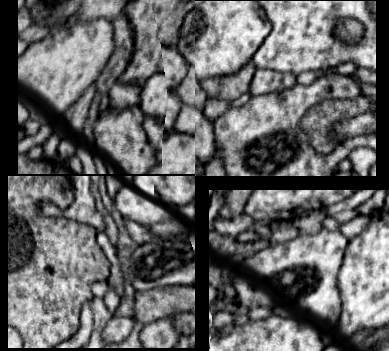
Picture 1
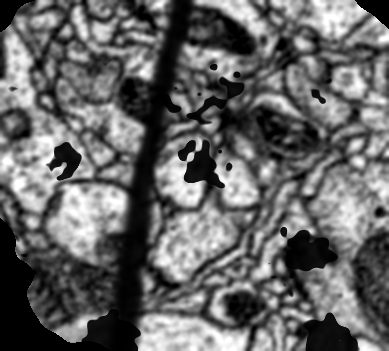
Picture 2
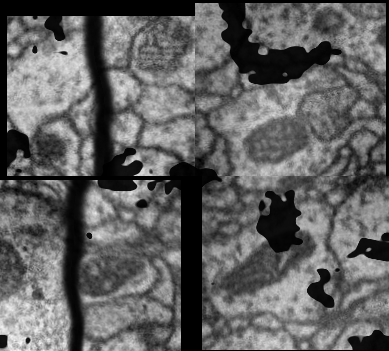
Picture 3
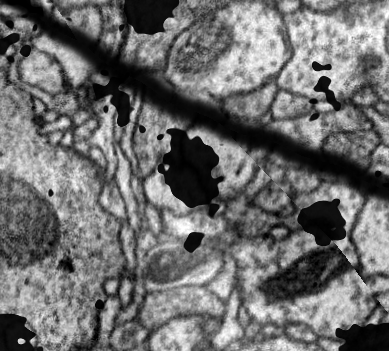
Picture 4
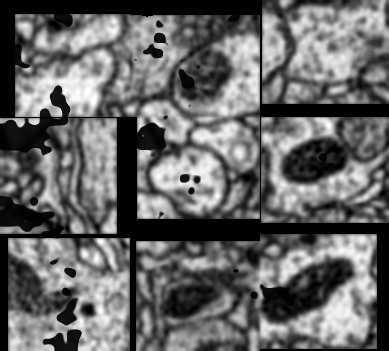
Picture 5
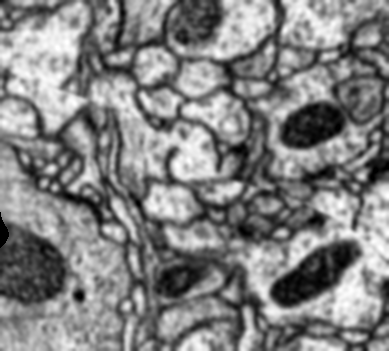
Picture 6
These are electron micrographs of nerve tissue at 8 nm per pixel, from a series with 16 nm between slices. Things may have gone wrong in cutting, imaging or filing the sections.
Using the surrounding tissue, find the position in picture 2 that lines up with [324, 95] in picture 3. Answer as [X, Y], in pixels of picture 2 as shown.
[81, 88]

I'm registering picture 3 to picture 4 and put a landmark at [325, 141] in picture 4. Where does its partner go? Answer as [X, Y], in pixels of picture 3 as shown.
[302, 103]

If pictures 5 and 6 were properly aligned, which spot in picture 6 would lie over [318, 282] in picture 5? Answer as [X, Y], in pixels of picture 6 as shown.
[328, 264]

